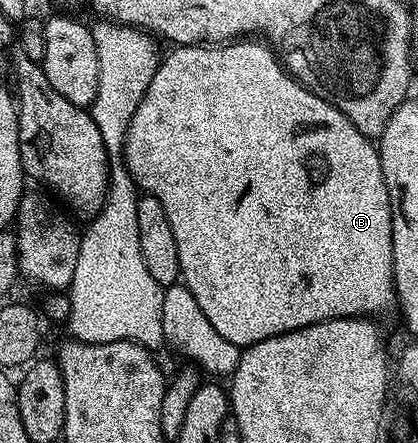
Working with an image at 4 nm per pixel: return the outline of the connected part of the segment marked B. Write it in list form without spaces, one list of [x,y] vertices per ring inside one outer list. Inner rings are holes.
[[[234,40],[228,44],[218,44],[216,46],[179,46],[170,49],[170,54],[160,59],[157,64],[157,71],[143,96],[143,100],[135,108],[135,116],[131,116],[131,124],[125,133],[125,153],[123,155],[125,166],[129,169],[129,174],[135,180],[138,191],[144,192],[148,197],[159,200],[163,204],[163,212],[167,212],[167,220],[171,220],[171,233],[175,236],[175,248],[179,248],[179,268],[181,269],[180,281],[184,283],[195,296],[195,301],[207,320],[211,322],[215,331],[219,332],[223,339],[229,340],[231,344],[240,348],[254,346],[271,336],[286,334],[292,330],[298,330],[304,326],[310,326],[316,322],[326,322],[332,318],[364,318],[366,316],[377,316],[380,310],[385,310],[395,302],[393,293],[393,213],[389,203],[389,193],[387,184],[383,180],[383,168],[381,167],[381,155],[378,147],[339,108],[335,108],[326,100],[320,98],[315,91],[309,90],[302,82],[298,82],[288,70],[282,66],[273,49],[261,40]]]

